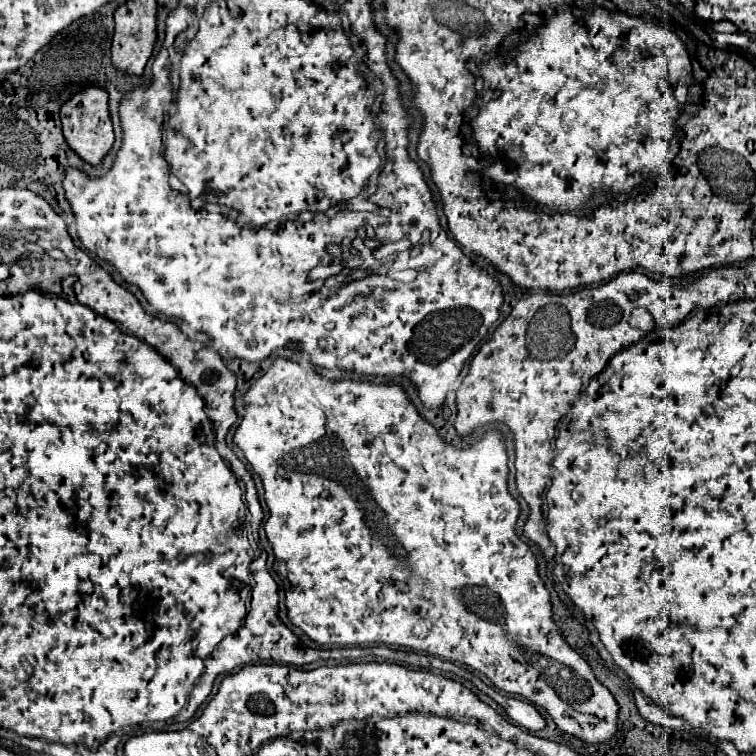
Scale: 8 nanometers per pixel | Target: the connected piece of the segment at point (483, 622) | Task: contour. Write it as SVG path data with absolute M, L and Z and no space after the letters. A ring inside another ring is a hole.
M278 357L270 369L250 385L244 393L244 417L234 433L234 443L242 449L252 469L260 475L264 485L264 501L270 517L264 525L266 537L272 545L276 559L286 561L288 581L292 587L286 591L288 619L294 627L302 629L312 641L320 645L358 647L364 643L382 643L400 649L414 649L430 653L434 657L468 665L484 673L498 689L506 693L518 693L530 703L544 707L558 729L570 733L588 743L602 743L616 733L618 703L612 693L594 677L590 665L578 655L564 639L558 625L552 619L550 593L538 575L538 561L532 549L516 535L516 521L520 517L518 501L508 493L508 455L506 441L498 429L488 429L478 441L470 445L446 443L438 429L426 421L402 385L352 381L352 379L328 379L314 371L308 361L292 361Z

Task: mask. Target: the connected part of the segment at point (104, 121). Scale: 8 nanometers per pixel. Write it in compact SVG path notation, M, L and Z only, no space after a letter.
M86 87L74 93L66 103L62 103L60 121L68 145L90 165L98 165L104 159L104 155L110 151L114 143L114 131L108 115L108 93L104 89Z

